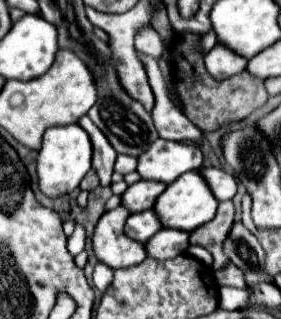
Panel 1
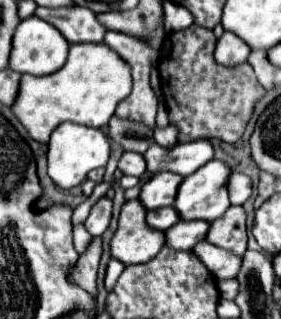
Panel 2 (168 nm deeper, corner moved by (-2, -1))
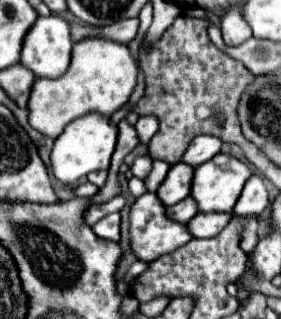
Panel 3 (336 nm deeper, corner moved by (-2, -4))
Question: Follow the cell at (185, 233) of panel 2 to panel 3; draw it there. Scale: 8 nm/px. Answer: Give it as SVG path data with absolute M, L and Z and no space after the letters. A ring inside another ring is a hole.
M199 212L189 222L189 230L191 230L193 238L213 238L229 224L231 218L233 218L233 214L227 214L227 212L209 212L209 214Z

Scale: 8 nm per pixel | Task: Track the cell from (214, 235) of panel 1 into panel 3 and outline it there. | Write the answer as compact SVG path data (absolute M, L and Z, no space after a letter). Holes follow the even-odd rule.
M251 218L245 226L245 232L243 232L243 240L241 240L241 248L249 254L259 242L259 228L257 228L257 222Z

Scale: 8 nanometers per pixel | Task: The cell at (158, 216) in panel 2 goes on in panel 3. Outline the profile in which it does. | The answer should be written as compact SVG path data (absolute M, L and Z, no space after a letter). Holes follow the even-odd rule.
M187 196L187 198L181 200L179 204L169 206L167 212L169 212L169 218L173 218L173 220L185 224L185 222L189 222L199 210L197 210L197 202L195 202L191 196Z

